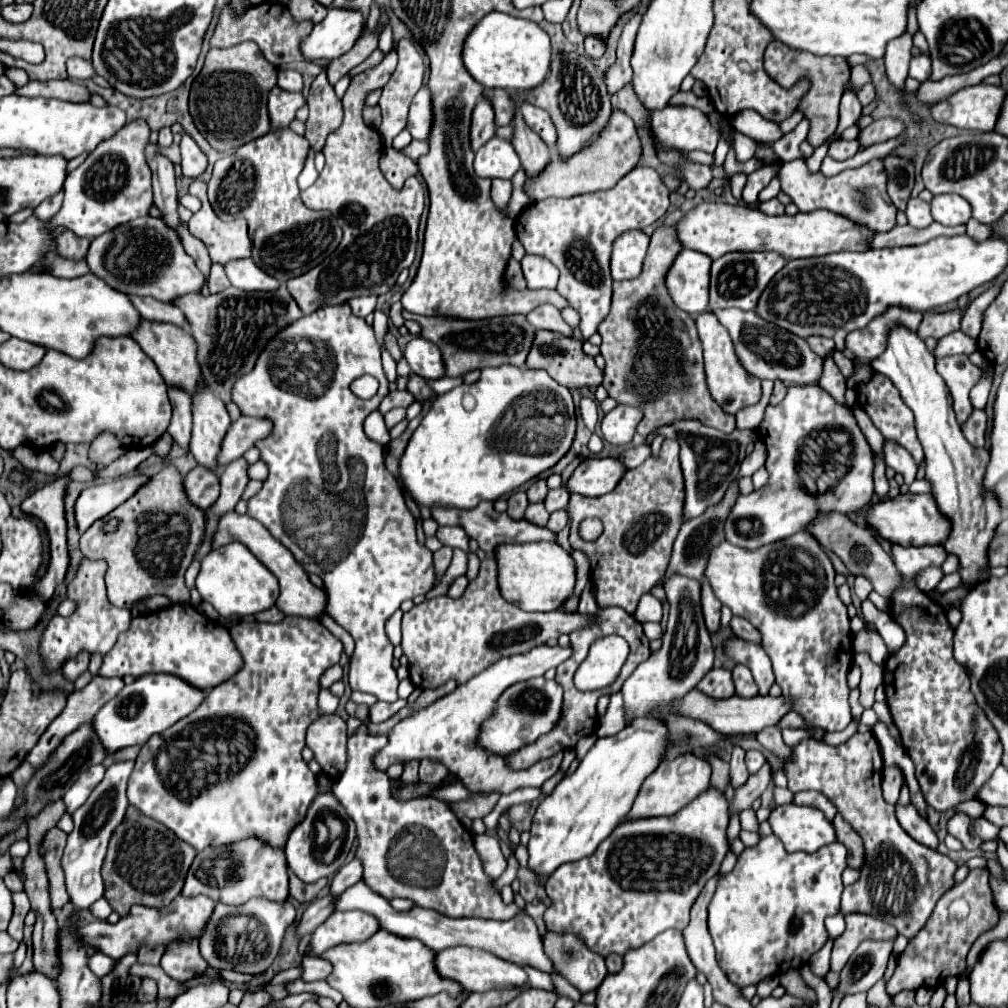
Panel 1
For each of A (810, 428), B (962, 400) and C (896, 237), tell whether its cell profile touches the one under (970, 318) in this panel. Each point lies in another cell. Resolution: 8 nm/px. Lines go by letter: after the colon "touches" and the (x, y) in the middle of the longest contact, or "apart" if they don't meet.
A: apart
B: apart
C: apart

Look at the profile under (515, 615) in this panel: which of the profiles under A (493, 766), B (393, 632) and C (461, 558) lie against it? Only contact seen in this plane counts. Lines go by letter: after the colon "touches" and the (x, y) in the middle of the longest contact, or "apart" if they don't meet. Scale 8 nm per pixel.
A: touches (500, 659)
B: touches (400, 628)
C: touches (435, 596)

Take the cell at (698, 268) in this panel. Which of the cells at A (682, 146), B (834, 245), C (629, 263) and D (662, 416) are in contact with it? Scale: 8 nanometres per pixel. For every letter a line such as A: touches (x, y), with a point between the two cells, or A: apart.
A: apart
B: touches (698, 252)
C: apart
D: touches (669, 294)

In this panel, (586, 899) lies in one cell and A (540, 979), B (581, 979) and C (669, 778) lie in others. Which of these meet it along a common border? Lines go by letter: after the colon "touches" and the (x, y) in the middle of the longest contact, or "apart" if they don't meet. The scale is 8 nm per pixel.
A: apart
B: touches (578, 940)
C: touches (667, 815)

